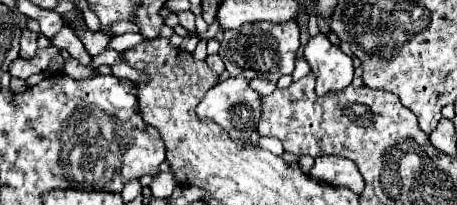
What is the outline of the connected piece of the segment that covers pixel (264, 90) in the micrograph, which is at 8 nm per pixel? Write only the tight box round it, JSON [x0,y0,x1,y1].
[249,78,276,96]

